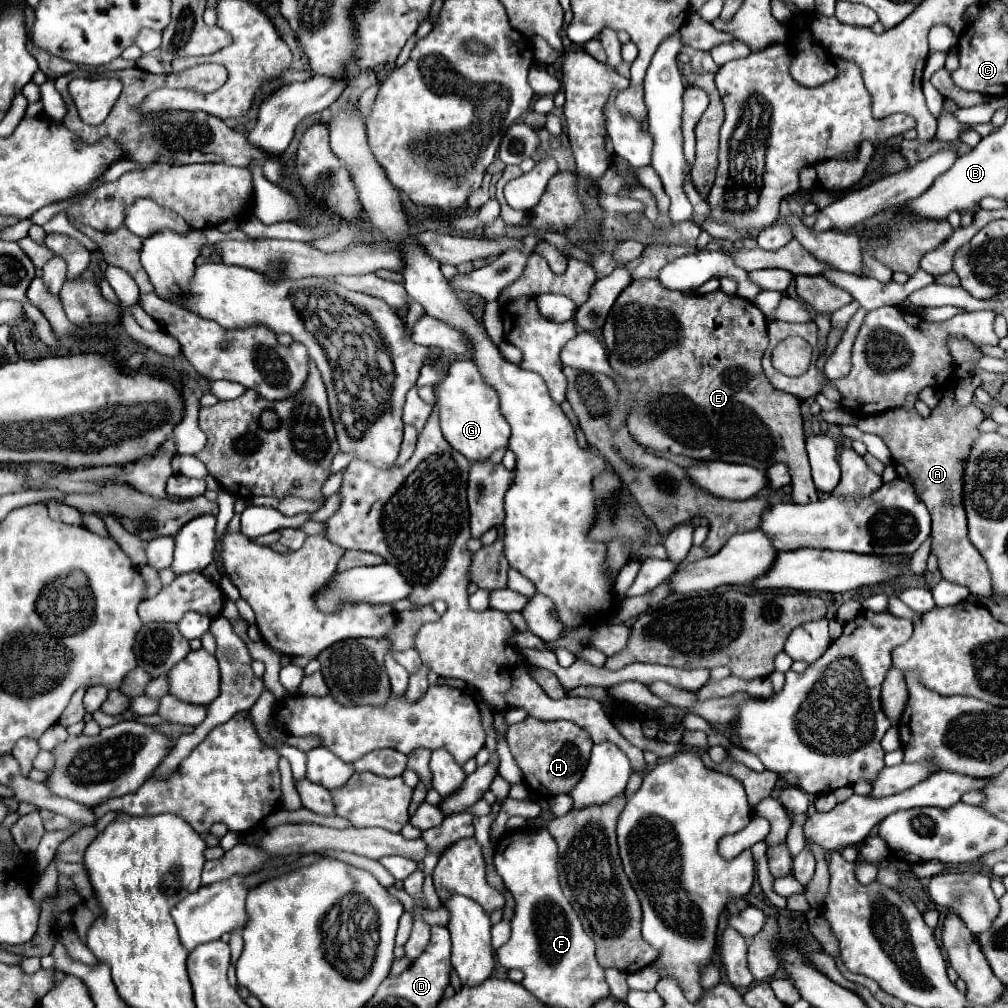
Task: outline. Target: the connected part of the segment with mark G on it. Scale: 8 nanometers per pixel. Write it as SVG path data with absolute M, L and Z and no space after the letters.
M471 359L455 361L449 369L449 375L435 387L435 393L441 431L453 449L457 449L469 461L483 461L495 449L507 447L511 431L499 409L497 391L491 385L485 385L481 371Z

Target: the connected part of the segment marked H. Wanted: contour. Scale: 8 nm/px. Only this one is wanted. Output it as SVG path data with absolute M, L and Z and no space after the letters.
M527 717L507 729L507 745L525 775L525 785L537 797L553 797L577 785L589 763L593 741L571 721L539 721Z

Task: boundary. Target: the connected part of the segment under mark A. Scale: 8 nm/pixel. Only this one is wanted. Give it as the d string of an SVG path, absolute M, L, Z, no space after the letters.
M941 399L939 405L931 411L929 417L921 417L915 409L891 409L885 413L861 417L857 427L865 433L879 435L891 451L895 469L899 475L907 475L913 483L917 497L927 505L933 519L933 547L931 551L939 559L939 571L943 579L951 583L965 585L971 595L991 597L993 583L991 573L981 557L981 553L971 545L967 537L967 521L963 509L963 485L961 485L961 469L963 457L969 451L969 445L977 439L977 425L985 419L983 411L975 405L967 405L963 409L955 409L953 399Z

